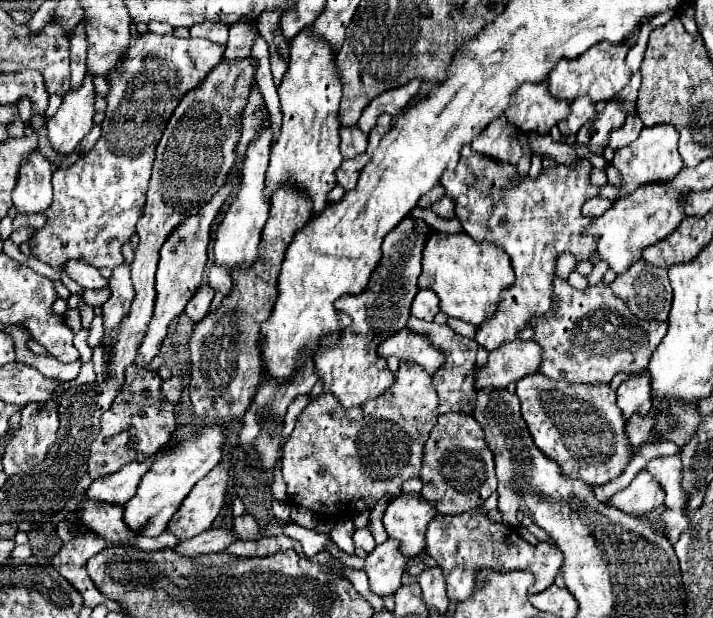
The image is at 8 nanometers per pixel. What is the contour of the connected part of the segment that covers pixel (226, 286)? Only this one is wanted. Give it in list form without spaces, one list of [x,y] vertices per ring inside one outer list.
[[[213,265],[207,275],[207,285],[215,291],[215,297],[211,303],[211,313],[213,313],[213,311],[217,311],[219,303],[231,293],[231,285],[233,285],[231,273],[227,273],[227,269],[219,269],[217,265]]]

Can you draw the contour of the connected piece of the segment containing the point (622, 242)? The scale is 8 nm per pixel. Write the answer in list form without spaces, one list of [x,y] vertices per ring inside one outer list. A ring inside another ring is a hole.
[[[665,185],[639,187],[631,195],[619,199],[601,217],[593,219],[591,225],[585,229],[585,235],[591,235],[597,239],[597,255],[601,261],[607,261],[611,271],[623,273],[641,259],[641,251],[645,247],[655,245],[657,241],[667,237],[671,231],[675,231],[679,219],[685,215],[677,199],[685,193],[687,191],[667,189]]]

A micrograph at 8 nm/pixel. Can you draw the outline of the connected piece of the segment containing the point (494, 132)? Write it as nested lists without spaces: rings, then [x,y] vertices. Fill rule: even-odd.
[[[502,115],[491,121],[487,129],[483,129],[483,133],[471,143],[471,149],[495,161],[509,163],[517,169],[519,177],[527,177],[531,165],[531,151],[520,134],[520,129]]]

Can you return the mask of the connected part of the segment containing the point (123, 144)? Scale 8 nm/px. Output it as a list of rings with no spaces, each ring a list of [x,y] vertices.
[[[147,31],[131,39],[131,49],[121,67],[107,77],[111,91],[105,121],[101,123],[101,139],[69,169],[53,173],[55,189],[53,203],[45,211],[47,225],[29,239],[37,259],[57,271],[71,259],[85,261],[97,269],[115,269],[125,261],[121,249],[135,235],[135,225],[143,217],[155,145],[167,119],[179,105],[179,97],[199,85],[209,69],[223,59],[223,53],[225,45],[195,37],[181,39]]]

